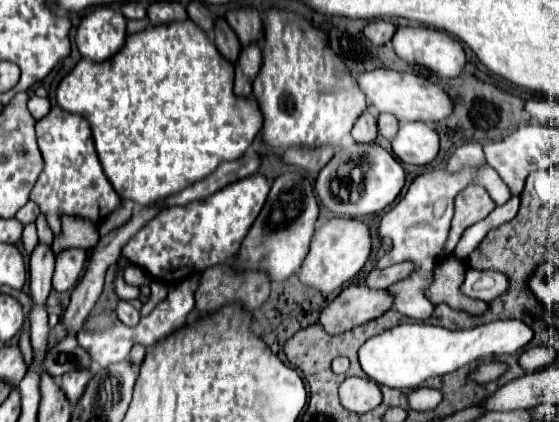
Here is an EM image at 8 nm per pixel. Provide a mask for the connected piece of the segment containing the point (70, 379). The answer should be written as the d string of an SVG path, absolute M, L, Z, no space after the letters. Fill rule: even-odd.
M80 369L76 373L68 373L68 375L62 377L62 385L60 387L64 389L64 393L68 395L72 405L76 405L76 401L80 399L80 395L82 395L82 391L84 391L84 387L86 387L90 377L92 375L88 373L88 369Z

